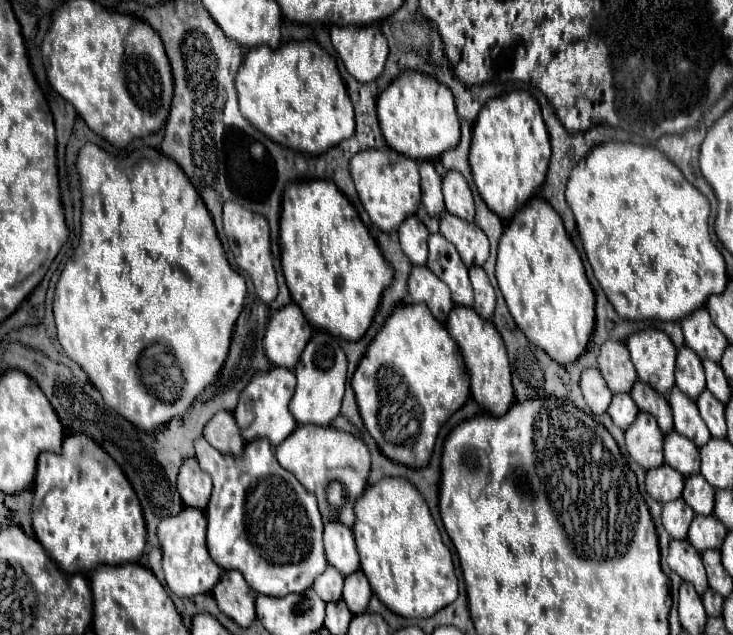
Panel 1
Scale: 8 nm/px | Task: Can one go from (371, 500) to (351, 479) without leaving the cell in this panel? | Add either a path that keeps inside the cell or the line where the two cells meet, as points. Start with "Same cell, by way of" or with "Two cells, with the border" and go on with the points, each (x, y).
Two cells, with the border (352, 528), (353, 524), (355, 523), (354, 505), (356, 504), (356, 501), (363, 495), (363, 492), (365, 491), (365, 488), (367, 486)

